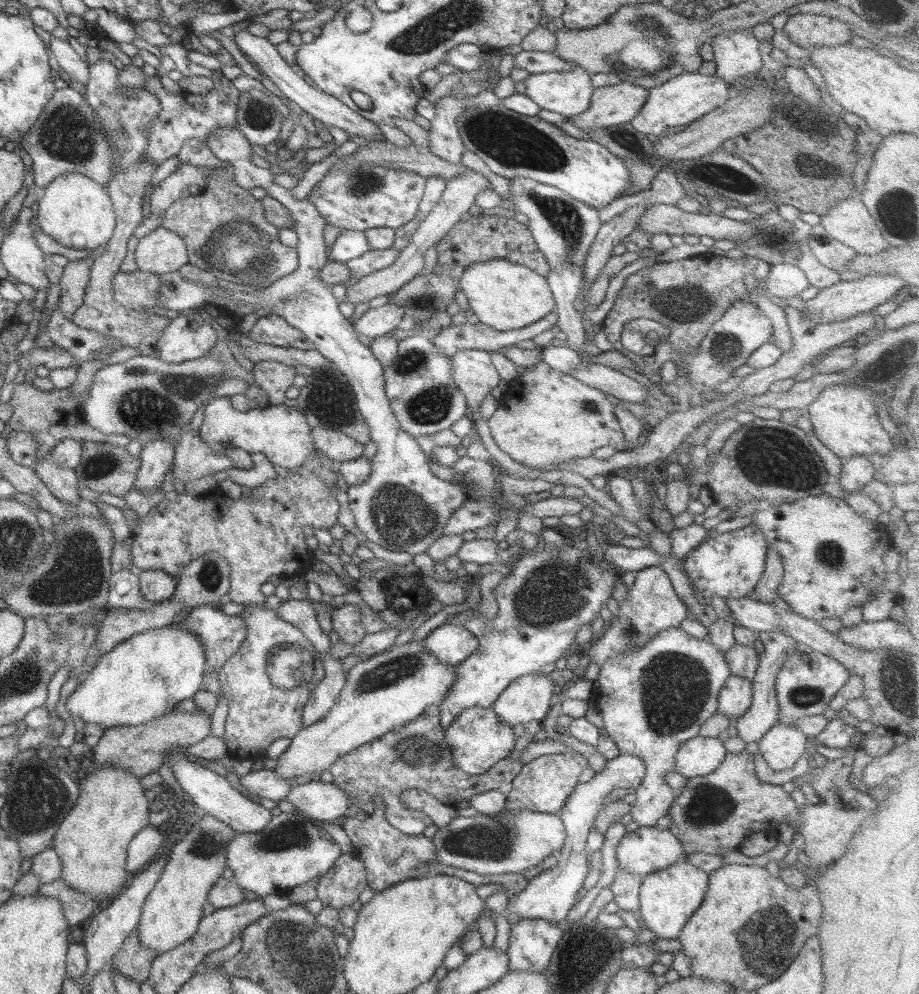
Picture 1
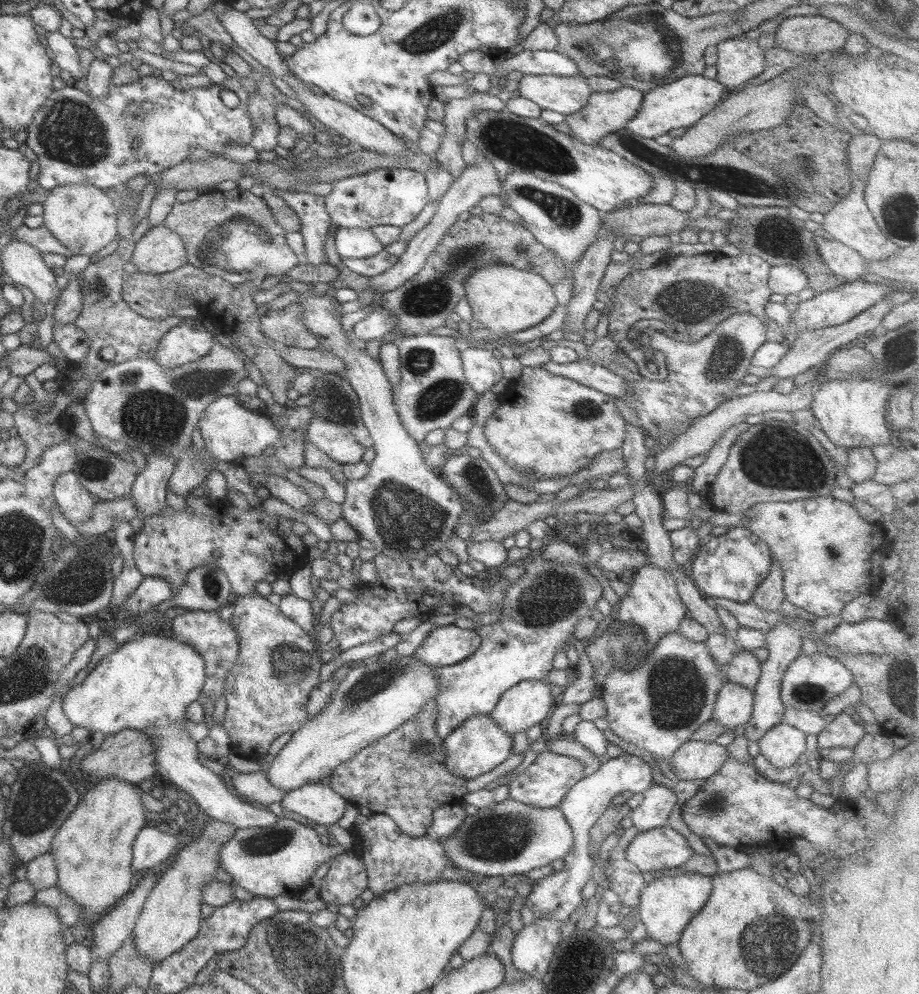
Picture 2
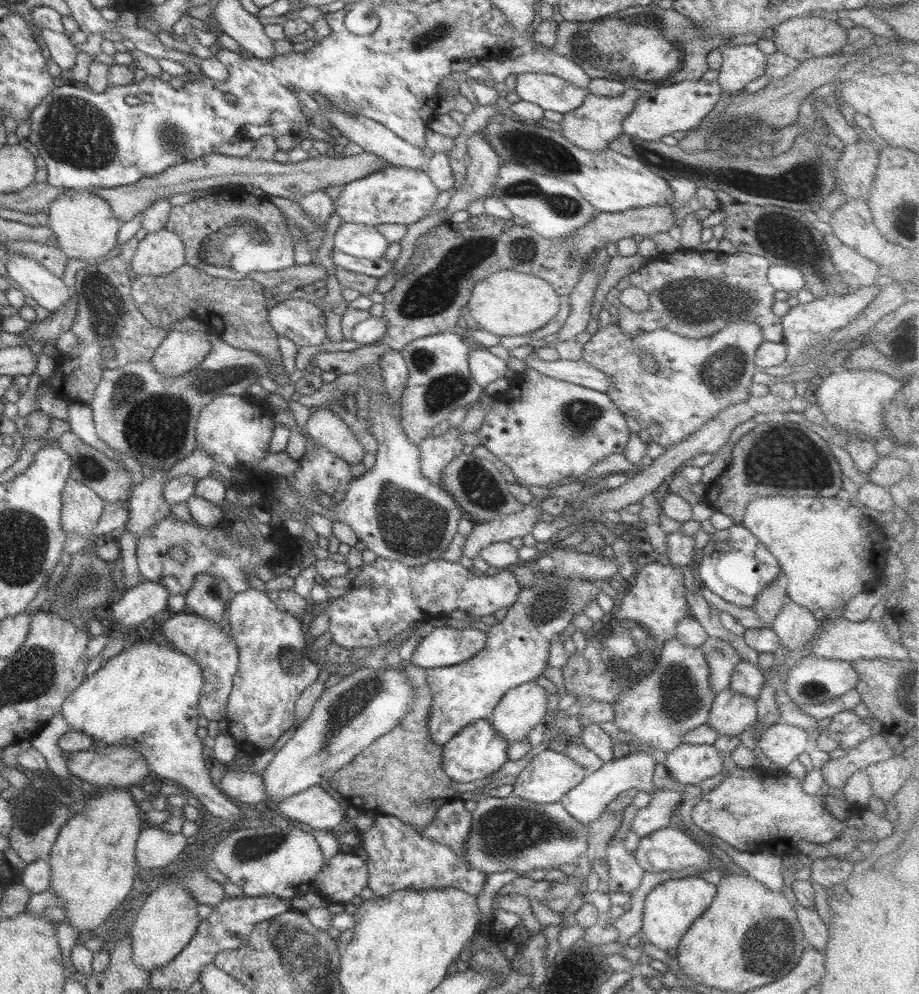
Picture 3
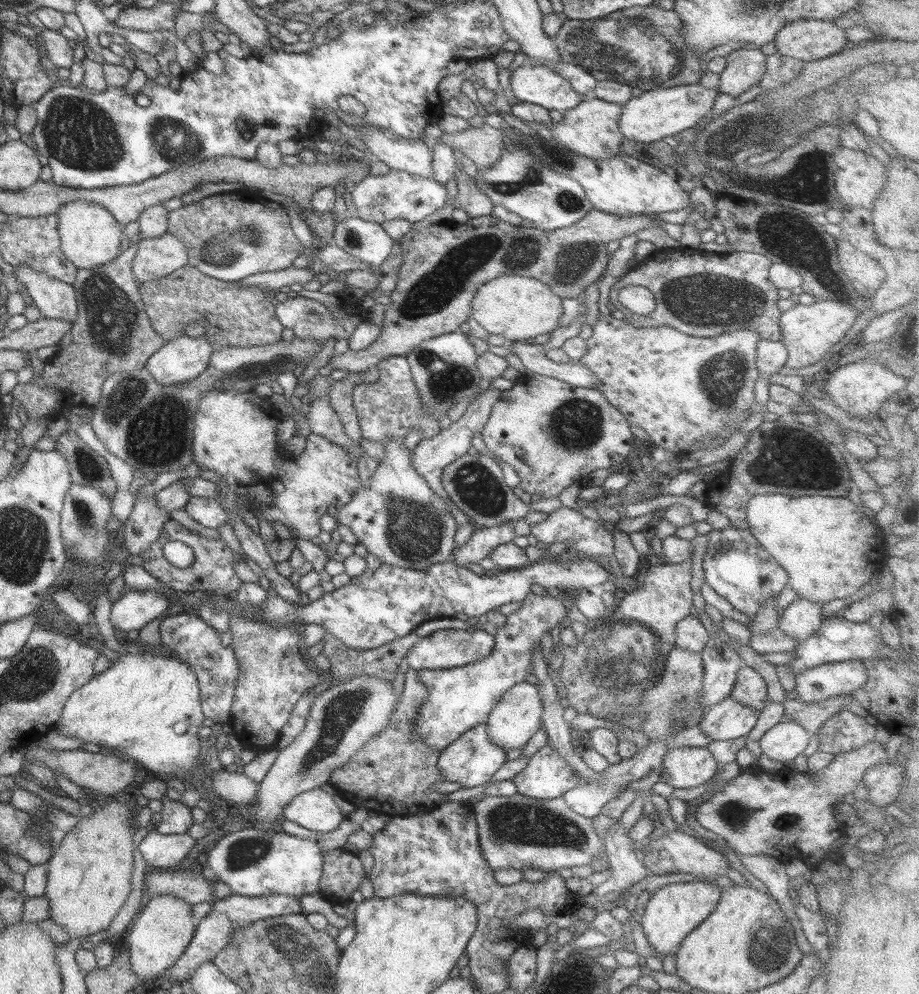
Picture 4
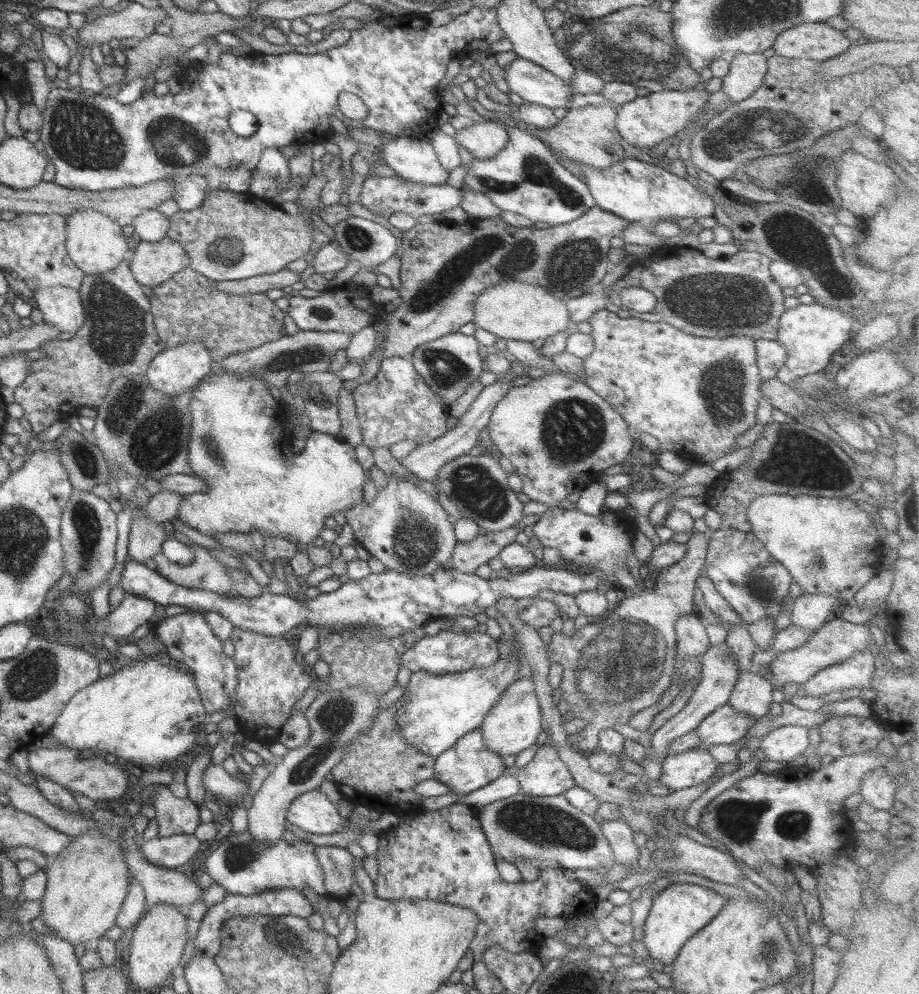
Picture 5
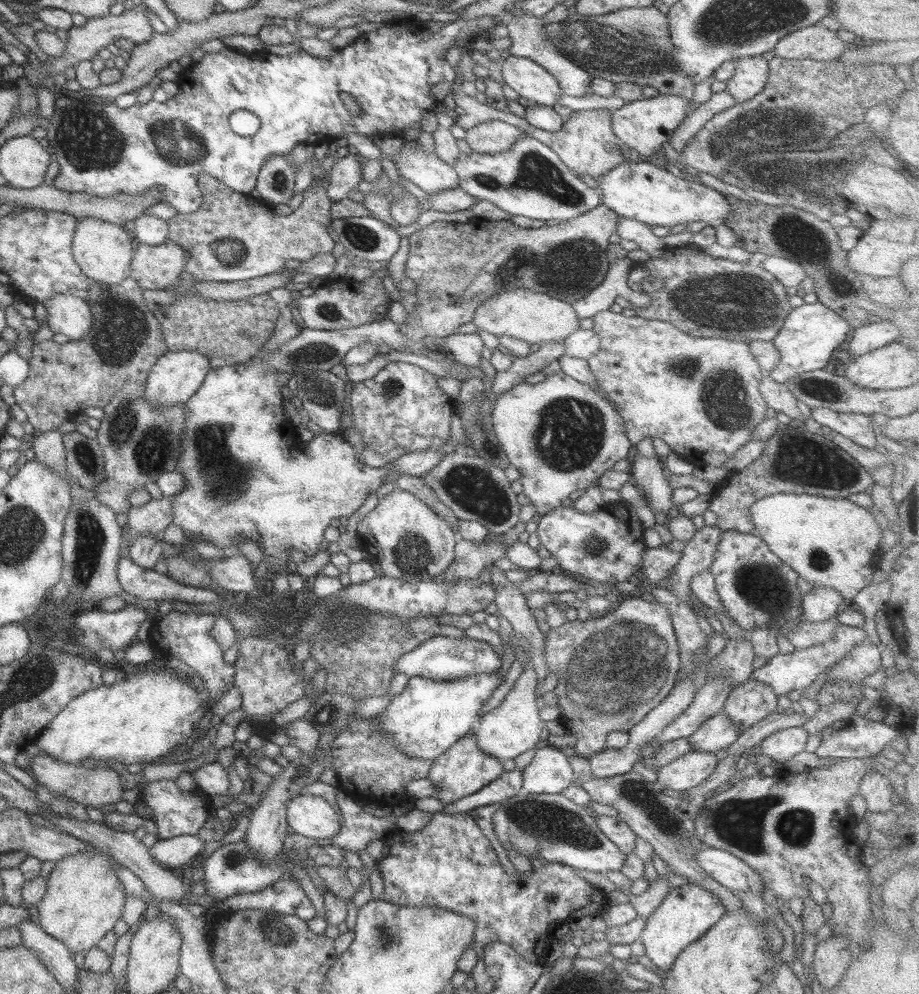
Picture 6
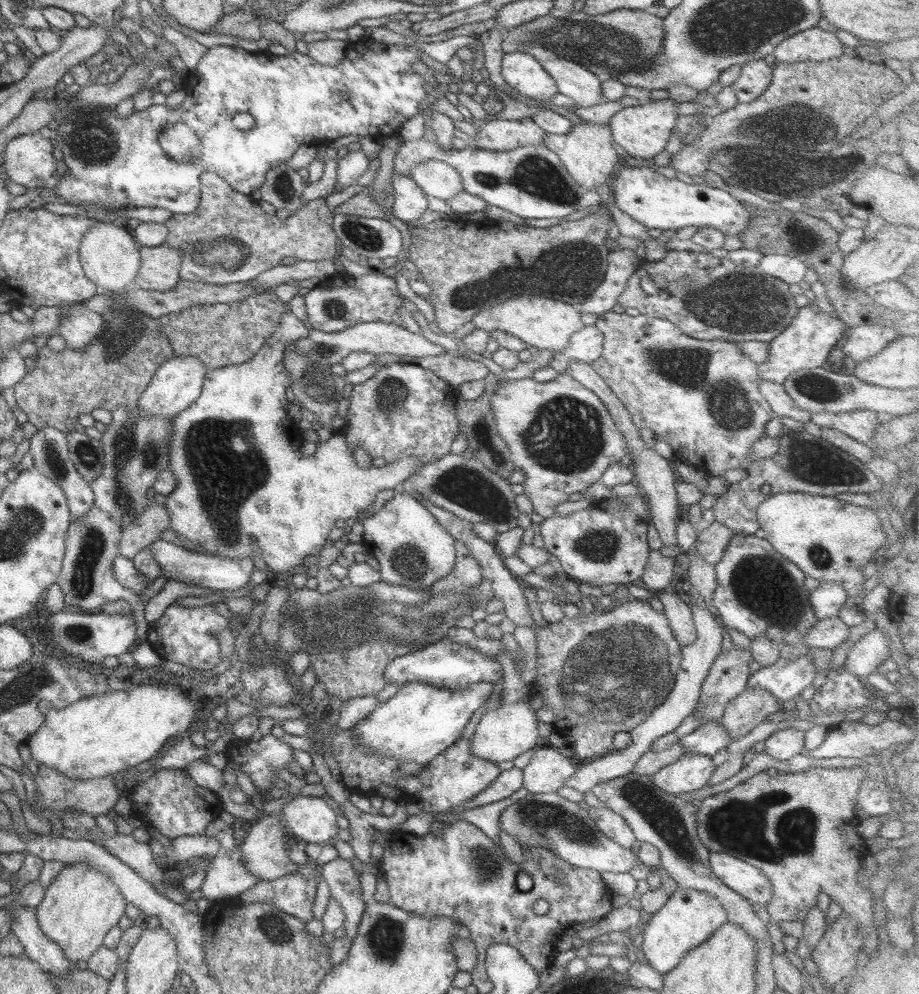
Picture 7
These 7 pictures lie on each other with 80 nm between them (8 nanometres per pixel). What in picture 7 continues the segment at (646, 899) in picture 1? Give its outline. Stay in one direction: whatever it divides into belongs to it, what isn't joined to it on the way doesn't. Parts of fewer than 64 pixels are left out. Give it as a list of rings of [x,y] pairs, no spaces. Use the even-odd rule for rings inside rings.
[[[676,887],[661,908],[651,914],[649,921],[641,928],[640,949],[646,963],[664,975],[686,952],[705,942],[705,939],[724,922],[726,922],[726,912],[716,898],[699,890]]]

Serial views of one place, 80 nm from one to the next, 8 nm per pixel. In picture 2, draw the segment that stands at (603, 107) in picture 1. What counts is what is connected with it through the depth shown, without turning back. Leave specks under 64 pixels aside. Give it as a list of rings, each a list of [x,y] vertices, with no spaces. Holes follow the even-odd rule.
[[[622,86],[611,92],[595,92],[588,96],[585,106],[577,112],[565,115],[564,122],[571,136],[581,144],[598,144],[606,134],[623,129],[625,123],[637,112],[643,93],[629,86]]]

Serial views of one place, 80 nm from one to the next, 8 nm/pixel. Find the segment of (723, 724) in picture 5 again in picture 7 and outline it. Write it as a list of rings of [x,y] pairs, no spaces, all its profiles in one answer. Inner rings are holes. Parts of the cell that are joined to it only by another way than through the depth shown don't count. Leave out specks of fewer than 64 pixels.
[[[707,721],[678,740],[683,747],[683,754],[704,755],[711,757],[728,746],[729,737],[719,721]]]

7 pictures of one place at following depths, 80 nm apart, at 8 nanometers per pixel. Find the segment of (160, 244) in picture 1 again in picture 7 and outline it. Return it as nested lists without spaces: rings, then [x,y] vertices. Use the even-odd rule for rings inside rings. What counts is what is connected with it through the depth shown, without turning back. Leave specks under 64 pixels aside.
[[[165,244],[139,246],[139,269],[133,285],[145,291],[166,292],[177,285],[181,255]]]

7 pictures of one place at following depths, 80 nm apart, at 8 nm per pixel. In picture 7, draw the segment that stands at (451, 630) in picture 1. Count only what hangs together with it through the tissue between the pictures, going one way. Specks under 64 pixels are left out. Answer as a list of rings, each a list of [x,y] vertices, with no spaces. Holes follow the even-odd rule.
[[[444,639],[423,646],[421,650],[413,651],[411,654],[393,658],[385,665],[383,678],[386,684],[394,682],[399,687],[407,682],[423,682],[435,687],[444,687],[447,690],[463,690],[466,686],[478,682],[488,682],[492,685],[502,677],[501,667],[496,659],[479,654],[468,646],[459,646]]]

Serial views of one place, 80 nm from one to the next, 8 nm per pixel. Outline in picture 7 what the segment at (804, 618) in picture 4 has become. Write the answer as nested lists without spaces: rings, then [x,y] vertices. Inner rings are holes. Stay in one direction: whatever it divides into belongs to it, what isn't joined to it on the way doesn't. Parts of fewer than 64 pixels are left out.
[[[820,583],[815,589],[810,590],[809,604],[819,619],[835,616],[839,607],[845,602],[848,594],[843,590],[841,583]]]

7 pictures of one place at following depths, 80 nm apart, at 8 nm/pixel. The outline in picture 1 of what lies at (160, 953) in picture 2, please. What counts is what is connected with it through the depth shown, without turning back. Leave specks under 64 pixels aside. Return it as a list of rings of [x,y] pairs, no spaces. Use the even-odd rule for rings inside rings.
[[[202,815],[183,837],[170,843],[166,863],[144,900],[134,928],[141,946],[163,954],[195,934],[202,917],[201,906],[206,903],[211,885],[226,868],[225,850],[234,836],[234,830],[224,822]]]

